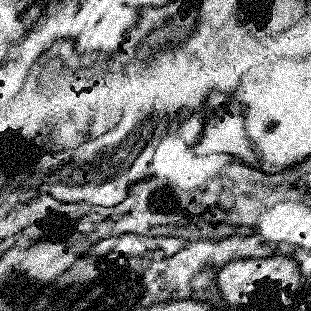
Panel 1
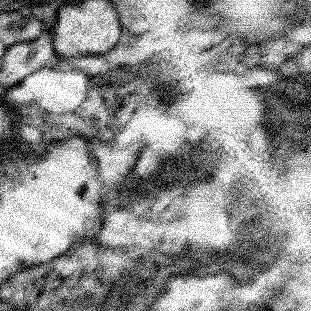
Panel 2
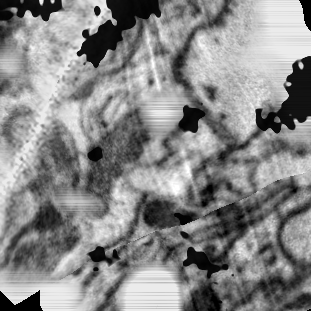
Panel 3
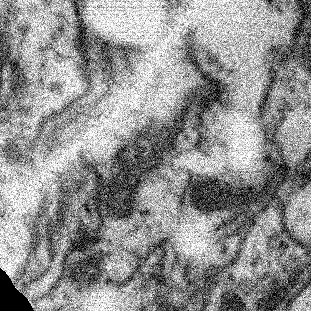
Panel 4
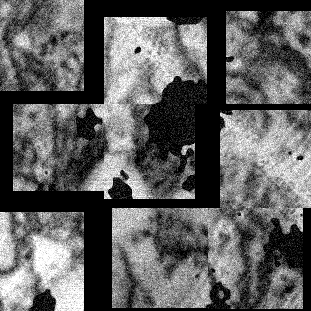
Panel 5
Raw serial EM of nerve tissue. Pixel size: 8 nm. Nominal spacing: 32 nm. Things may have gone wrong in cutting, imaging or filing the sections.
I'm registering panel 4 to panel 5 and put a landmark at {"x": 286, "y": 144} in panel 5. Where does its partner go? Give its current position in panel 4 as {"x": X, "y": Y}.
{"x": 48, "y": 93}

